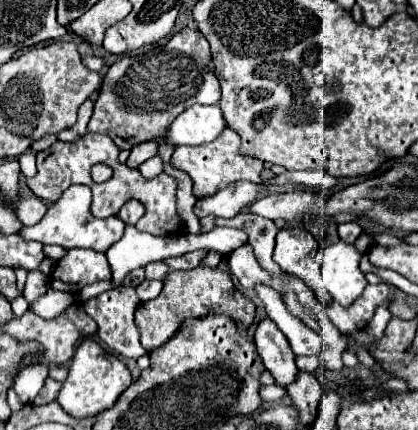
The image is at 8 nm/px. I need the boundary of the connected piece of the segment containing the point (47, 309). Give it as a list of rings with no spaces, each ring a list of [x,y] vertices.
[[[49,288],[47,294],[41,296],[41,298],[35,302],[33,310],[35,310],[39,316],[43,316],[43,318],[55,318],[55,316],[61,316],[69,306],[73,306],[73,302],[77,302],[73,294],[69,294],[69,292],[59,292],[59,290]]]

